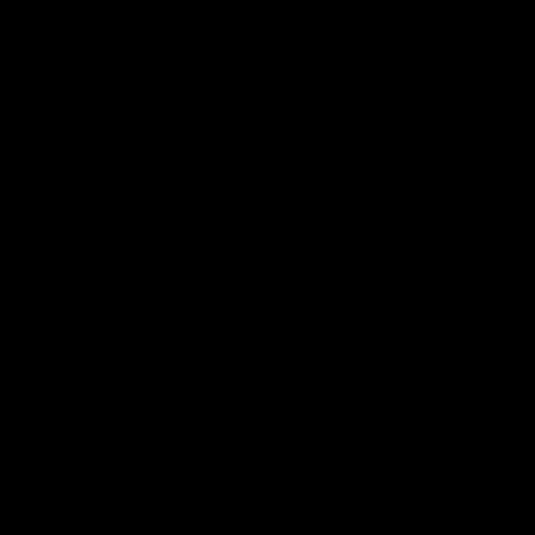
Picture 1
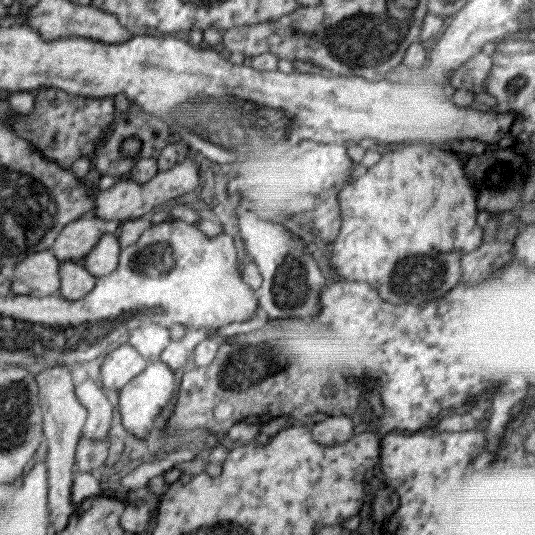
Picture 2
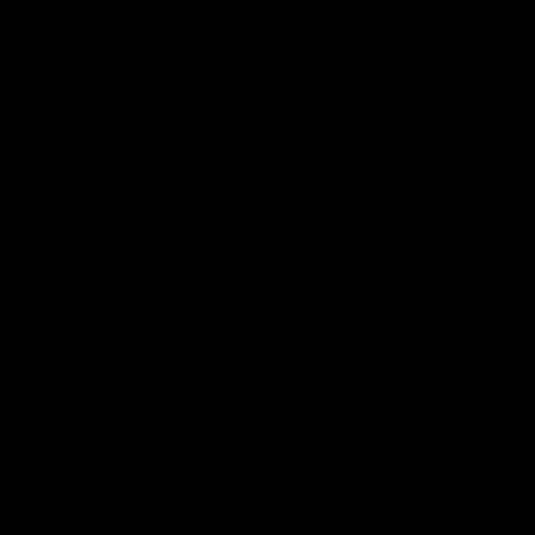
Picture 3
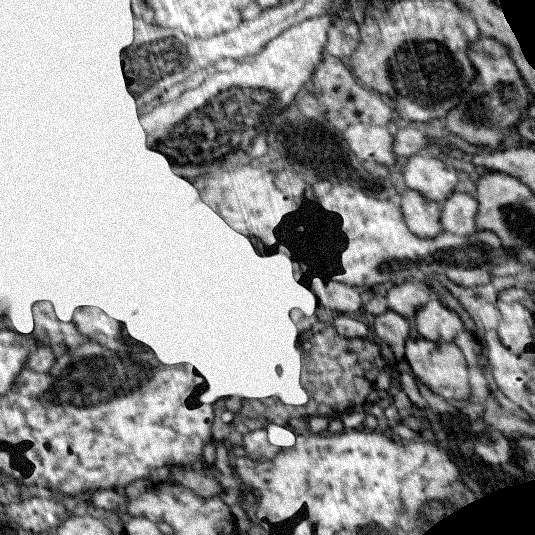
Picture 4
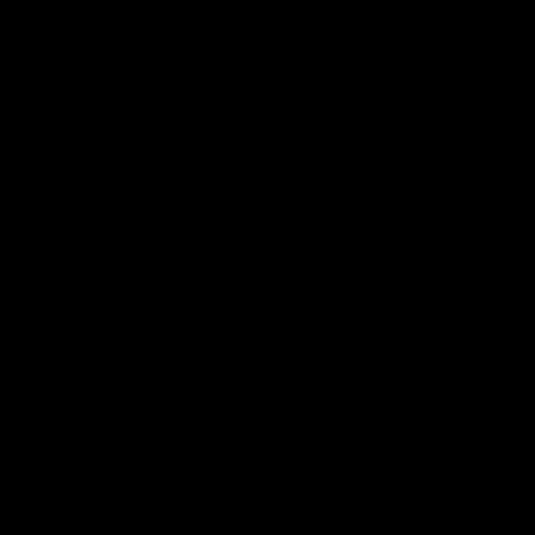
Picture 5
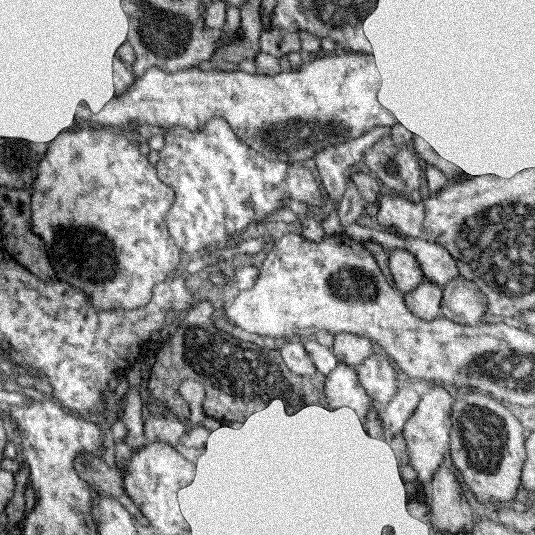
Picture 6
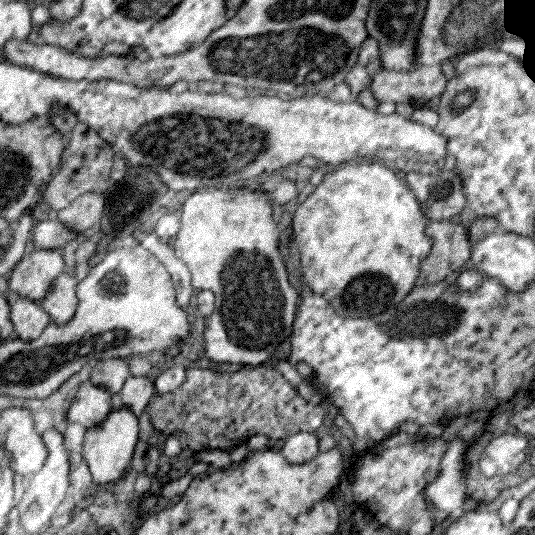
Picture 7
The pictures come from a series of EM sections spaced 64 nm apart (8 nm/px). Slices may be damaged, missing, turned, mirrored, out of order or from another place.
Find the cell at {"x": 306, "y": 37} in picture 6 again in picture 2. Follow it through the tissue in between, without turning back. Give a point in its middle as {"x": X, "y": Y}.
{"x": 211, "y": 38}

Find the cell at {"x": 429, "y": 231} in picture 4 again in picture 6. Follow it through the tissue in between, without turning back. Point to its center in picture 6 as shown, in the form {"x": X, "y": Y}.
{"x": 407, "y": 273}

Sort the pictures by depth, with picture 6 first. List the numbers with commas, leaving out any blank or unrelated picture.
6, 2, 7, 4

